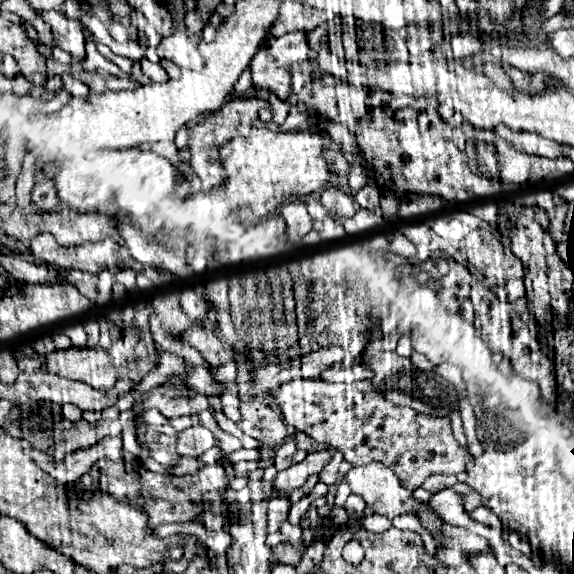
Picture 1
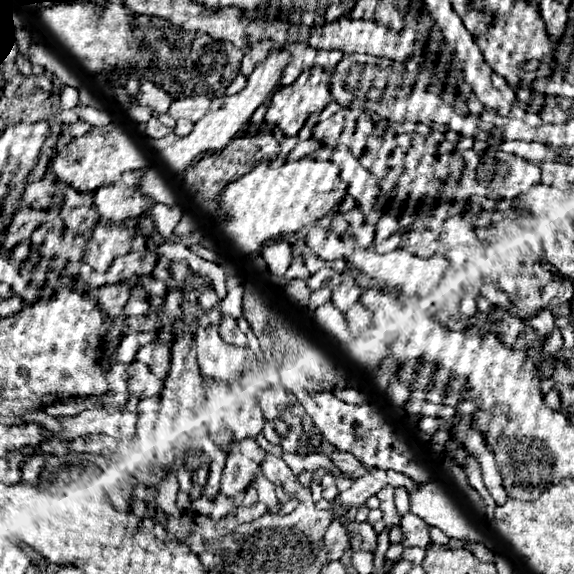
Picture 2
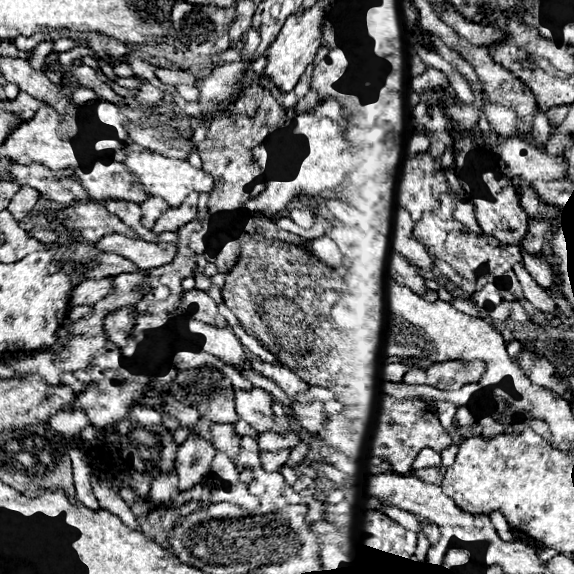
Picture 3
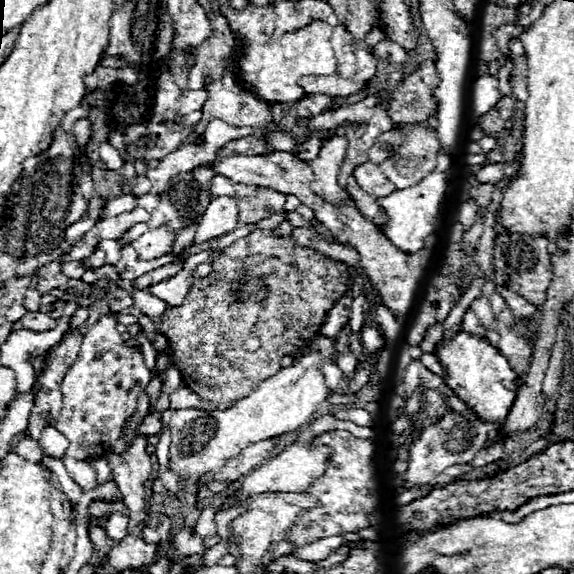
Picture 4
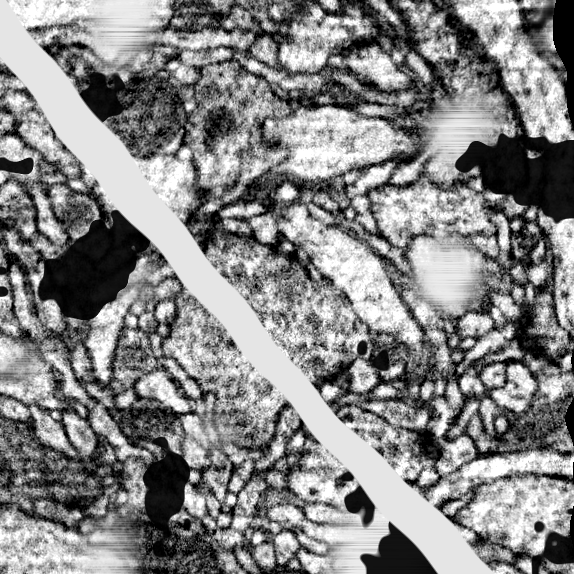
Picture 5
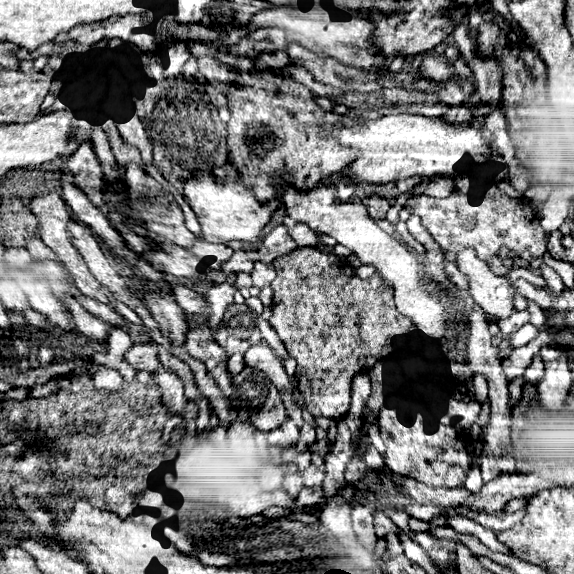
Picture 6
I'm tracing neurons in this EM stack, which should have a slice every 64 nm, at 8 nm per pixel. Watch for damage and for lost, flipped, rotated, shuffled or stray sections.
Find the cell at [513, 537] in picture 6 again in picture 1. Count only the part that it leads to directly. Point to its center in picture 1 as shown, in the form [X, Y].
[523, 488]

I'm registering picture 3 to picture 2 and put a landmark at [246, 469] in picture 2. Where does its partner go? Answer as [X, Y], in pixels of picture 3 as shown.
[209, 456]

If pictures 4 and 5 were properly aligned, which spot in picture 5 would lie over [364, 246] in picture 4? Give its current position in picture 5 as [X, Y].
[190, 219]

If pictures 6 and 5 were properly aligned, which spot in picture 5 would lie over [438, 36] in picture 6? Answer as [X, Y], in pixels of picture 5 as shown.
[376, 33]

